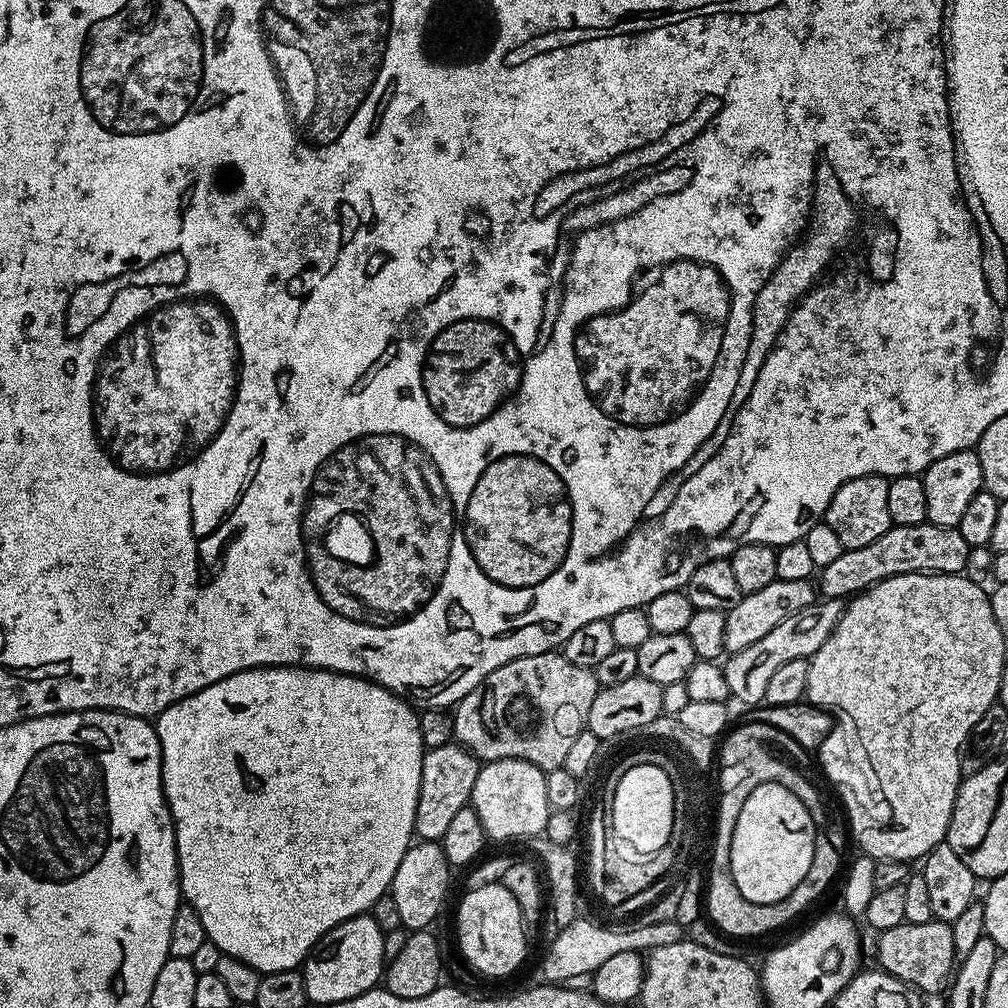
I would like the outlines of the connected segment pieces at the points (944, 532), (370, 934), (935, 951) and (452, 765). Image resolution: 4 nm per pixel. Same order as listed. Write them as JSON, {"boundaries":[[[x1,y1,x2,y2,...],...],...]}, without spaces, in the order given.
{"boundaries":[[[927,522,918,526,893,526,886,530,886,534,882,534,882,538,874,538,870,546,845,548,842,554,838,554,838,558,834,558,834,562,830,562,830,566,819,569,818,592,821,597,829,600,843,601,898,574,960,574,968,564,968,555,970,549,959,528,943,528]],[[371,914,355,916,330,929,321,940,308,951,302,971,309,1001,314,1005,330,1006,368,992,381,983,386,971,384,956,386,934,374,922]],[[933,918,930,922,909,924,907,922,879,933,876,940,876,960,883,971,921,994,943,993,949,987,957,967,951,923]],[[456,742,425,751,414,829,415,835,421,841,443,841,446,830,450,830,450,821,458,814,458,810,469,807,474,782,481,767,481,761]]]}

